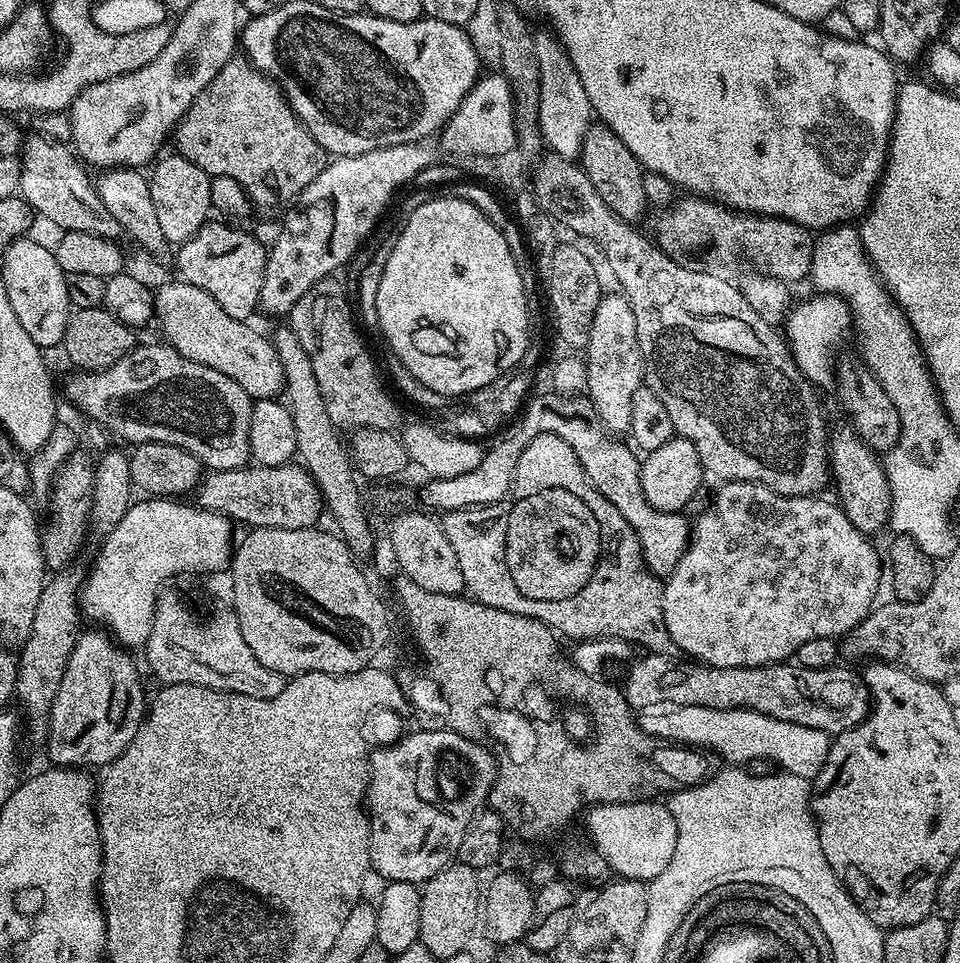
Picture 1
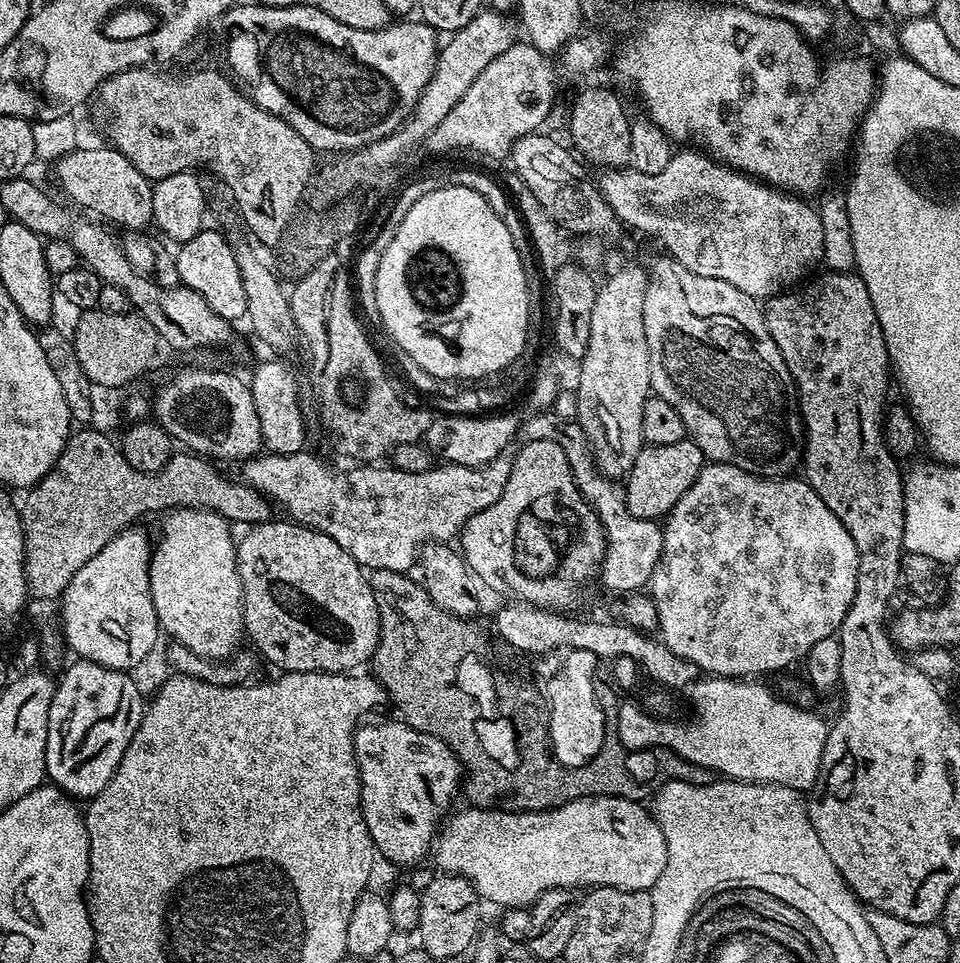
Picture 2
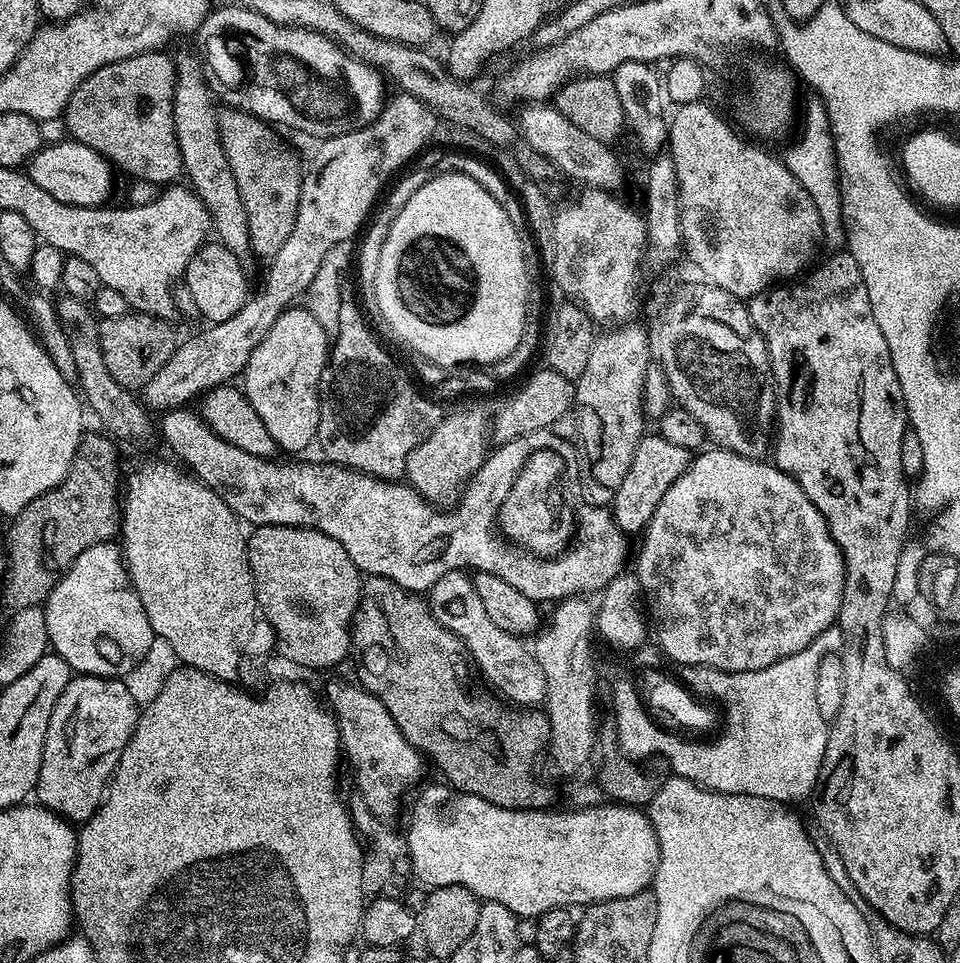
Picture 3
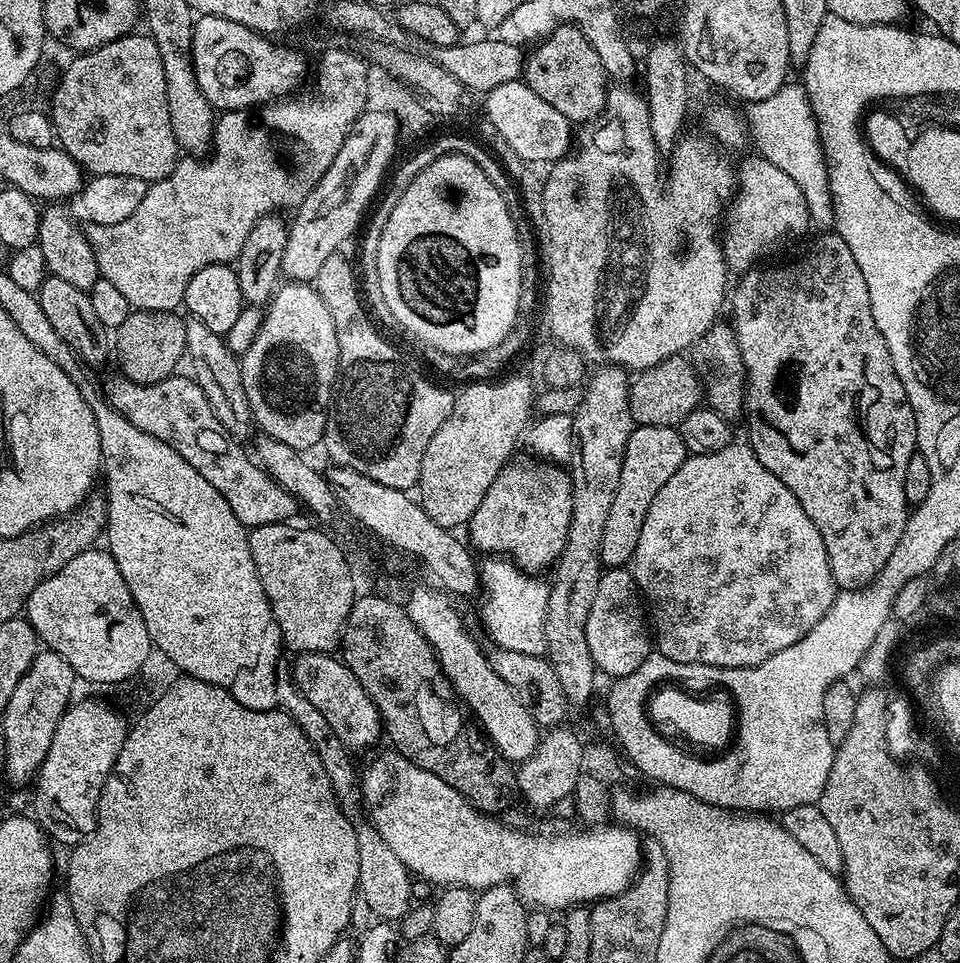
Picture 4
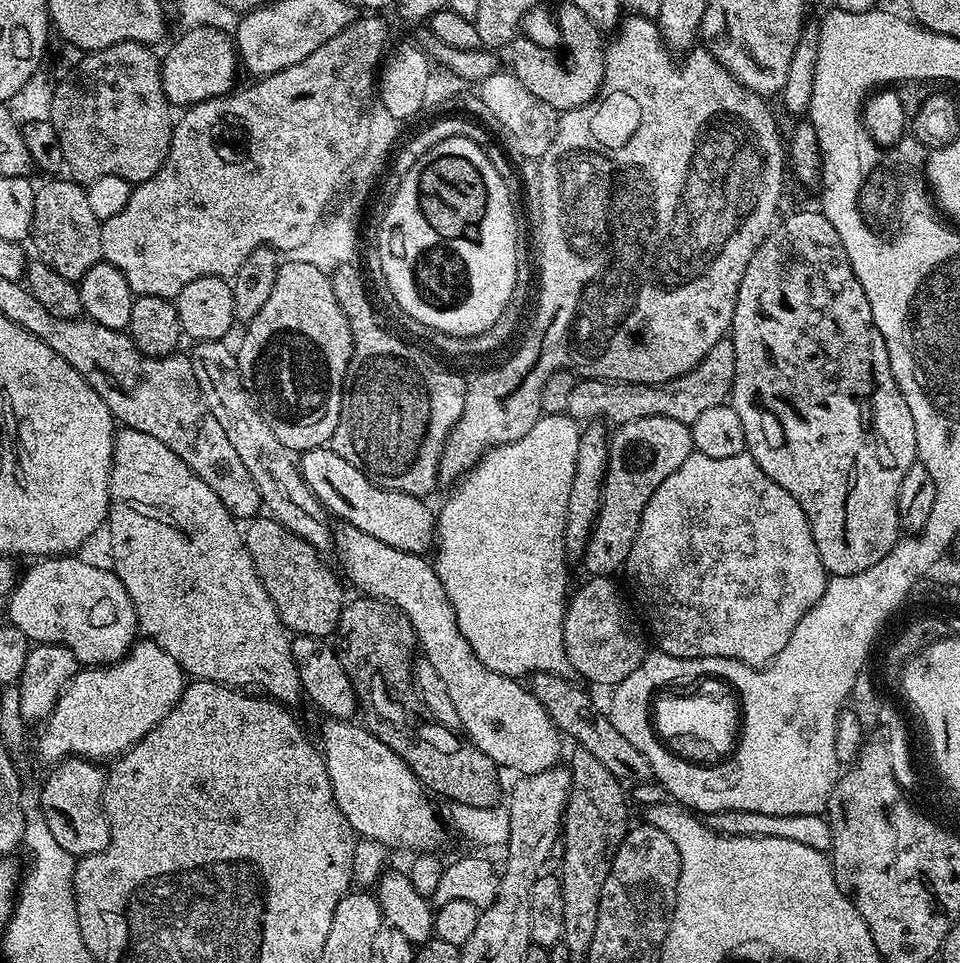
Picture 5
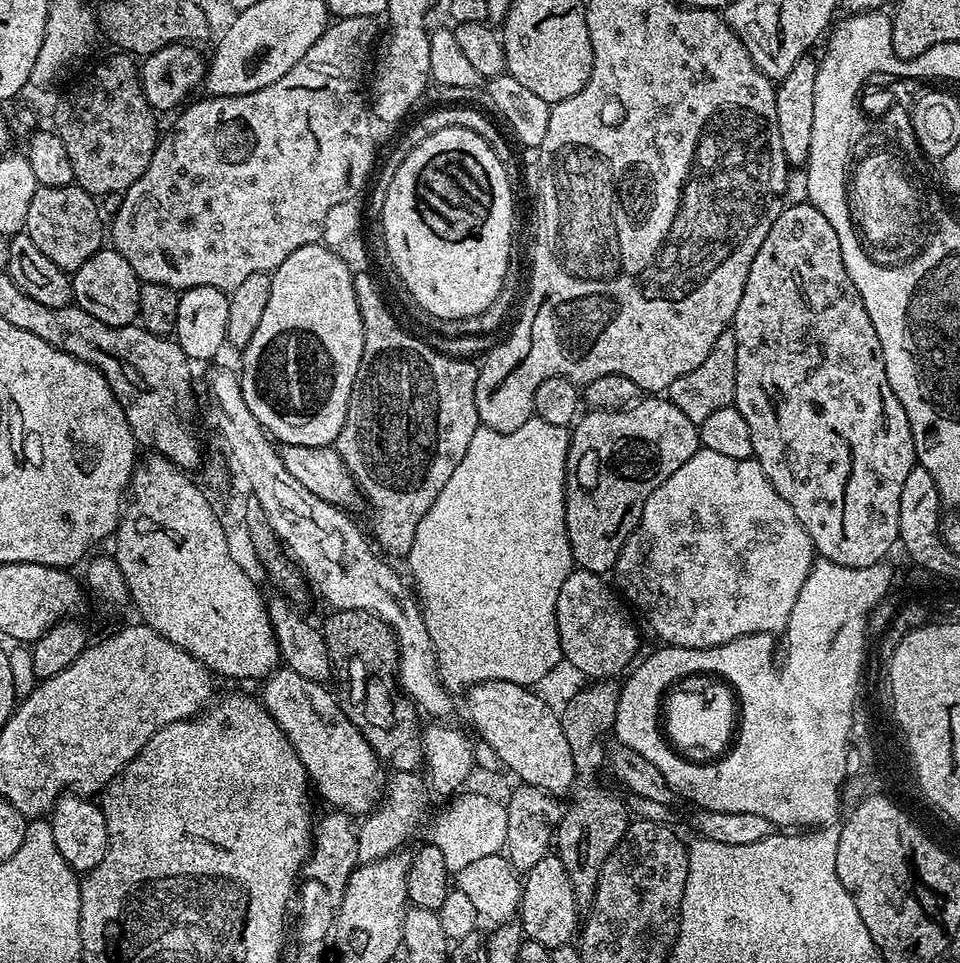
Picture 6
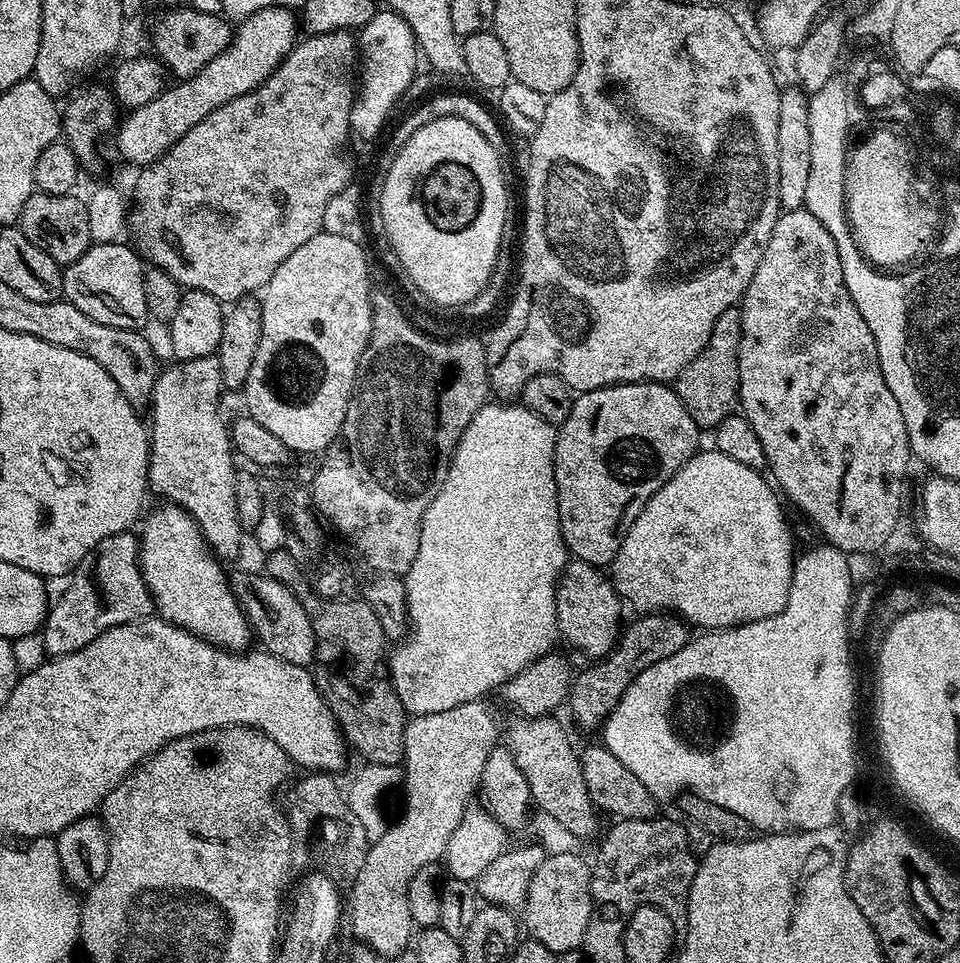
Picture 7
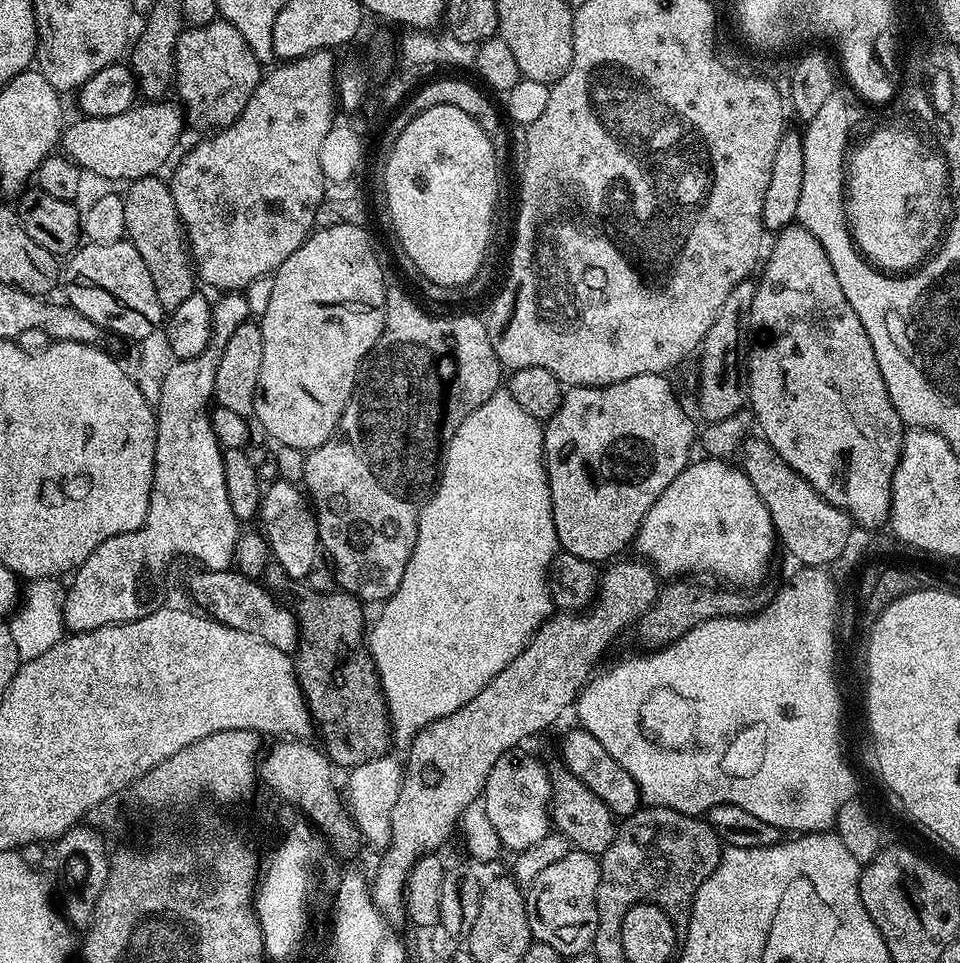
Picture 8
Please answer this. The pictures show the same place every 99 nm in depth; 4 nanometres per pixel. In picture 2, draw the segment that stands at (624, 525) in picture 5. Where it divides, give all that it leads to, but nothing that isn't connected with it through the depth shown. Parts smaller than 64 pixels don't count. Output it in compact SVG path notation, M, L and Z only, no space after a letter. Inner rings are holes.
M685 438L682 442L673 442L670 446L654 446L649 444L634 458L634 466L629 470L624 493L626 504L630 506L630 514L634 518L659 521L667 517L673 506L694 486L698 474L704 468L706 457L691 438Z

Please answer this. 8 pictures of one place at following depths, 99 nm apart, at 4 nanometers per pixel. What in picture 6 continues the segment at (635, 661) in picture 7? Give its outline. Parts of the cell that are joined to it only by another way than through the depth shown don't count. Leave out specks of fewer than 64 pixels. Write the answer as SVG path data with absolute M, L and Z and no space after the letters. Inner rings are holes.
M597 679L585 684L581 692L574 693L565 702L564 708L559 709L566 742L570 746L570 754L574 754L576 785L570 792L572 801L563 809L554 833L555 851L562 866L566 866L566 874L570 874L570 886L580 910L591 909L602 866L626 834L630 823L629 805L624 800L620 801L618 793L611 792L606 785L596 781L600 767L606 764L604 735L607 732L609 735L616 723L621 685L615 679Z

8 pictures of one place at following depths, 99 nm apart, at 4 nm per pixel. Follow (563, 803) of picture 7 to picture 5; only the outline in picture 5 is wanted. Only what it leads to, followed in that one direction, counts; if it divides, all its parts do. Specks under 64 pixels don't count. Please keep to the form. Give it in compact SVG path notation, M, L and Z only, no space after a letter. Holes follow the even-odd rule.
M343 522L333 527L332 543L335 551L340 551L343 575L348 575L353 584L364 591L361 593L365 597L387 600L406 614L419 651L442 678L461 718L463 735L471 744L482 750L497 768L509 768L520 776L538 774L561 763L562 733L550 714L519 679L498 674L490 670L490 666L482 666L478 654L474 654L458 626L458 618L450 606L450 598L446 598L446 590L435 567L429 561L427 564L423 555L386 546L386 542L378 542L378 538L358 530L358 526Z

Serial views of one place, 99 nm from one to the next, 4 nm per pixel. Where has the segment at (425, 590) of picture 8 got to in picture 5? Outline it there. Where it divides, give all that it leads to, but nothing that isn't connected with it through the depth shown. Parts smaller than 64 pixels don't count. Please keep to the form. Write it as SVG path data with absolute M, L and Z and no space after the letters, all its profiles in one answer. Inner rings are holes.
M544 414L533 428L522 438L509 444L500 444L497 448L490 448L455 485L456 488L448 496L448 501L438 508L436 517L436 534L434 537L434 567L442 586L446 590L446 598L450 598L450 606L458 618L458 626L470 642L474 654L482 662L482 666L490 666L503 676L513 678L531 678L536 672L552 672L564 674L569 671L566 642L563 640L563 624L566 601L570 596L568 588L568 563L570 557L564 545L564 531L566 530L566 514L570 502L570 486L574 482L574 470L578 462L578 442L580 441L581 425L567 414Z

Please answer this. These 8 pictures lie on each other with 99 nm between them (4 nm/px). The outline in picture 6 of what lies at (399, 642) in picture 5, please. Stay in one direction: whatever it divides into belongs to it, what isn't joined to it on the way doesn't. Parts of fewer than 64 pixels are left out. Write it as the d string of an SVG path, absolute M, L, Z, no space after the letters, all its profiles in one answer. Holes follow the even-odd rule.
M346 610L333 611L332 617L329 618L325 624L322 624L322 631L324 633L324 641L328 647L328 657L332 663L332 670L334 673L334 680L344 687L344 700L342 696L342 707L344 712L350 718L350 722L354 722L354 726L358 726L358 730L366 738L366 742L374 750L374 754L382 761L392 772L410 771L415 772L423 765L424 762L424 745L421 740L422 728L421 725L416 725L416 716L418 717L418 709L416 705L410 701L404 692L401 691L400 685L397 683L397 668L399 666L399 650L398 642L395 640L395 634L392 632L390 625L387 625L382 618L376 616L374 613L363 612L362 610Z

